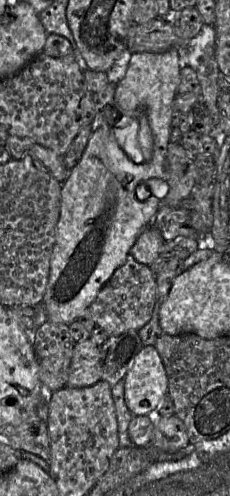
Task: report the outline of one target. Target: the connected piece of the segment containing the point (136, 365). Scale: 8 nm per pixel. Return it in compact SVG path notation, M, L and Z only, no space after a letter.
M143 346L124 377L124 398L134 416L157 415L168 394L168 378L154 346Z

